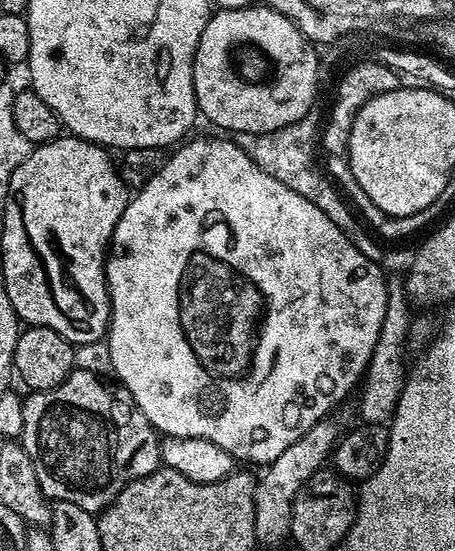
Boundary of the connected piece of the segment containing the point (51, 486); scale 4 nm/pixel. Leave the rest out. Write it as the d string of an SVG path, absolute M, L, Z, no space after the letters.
M75 369L58 387L26 394L24 401L23 433L19 442L35 465L46 500L71 501L79 509L100 513L119 497L128 483L147 477L162 466L158 432L139 409L135 397L120 382L106 381L95 373Z

